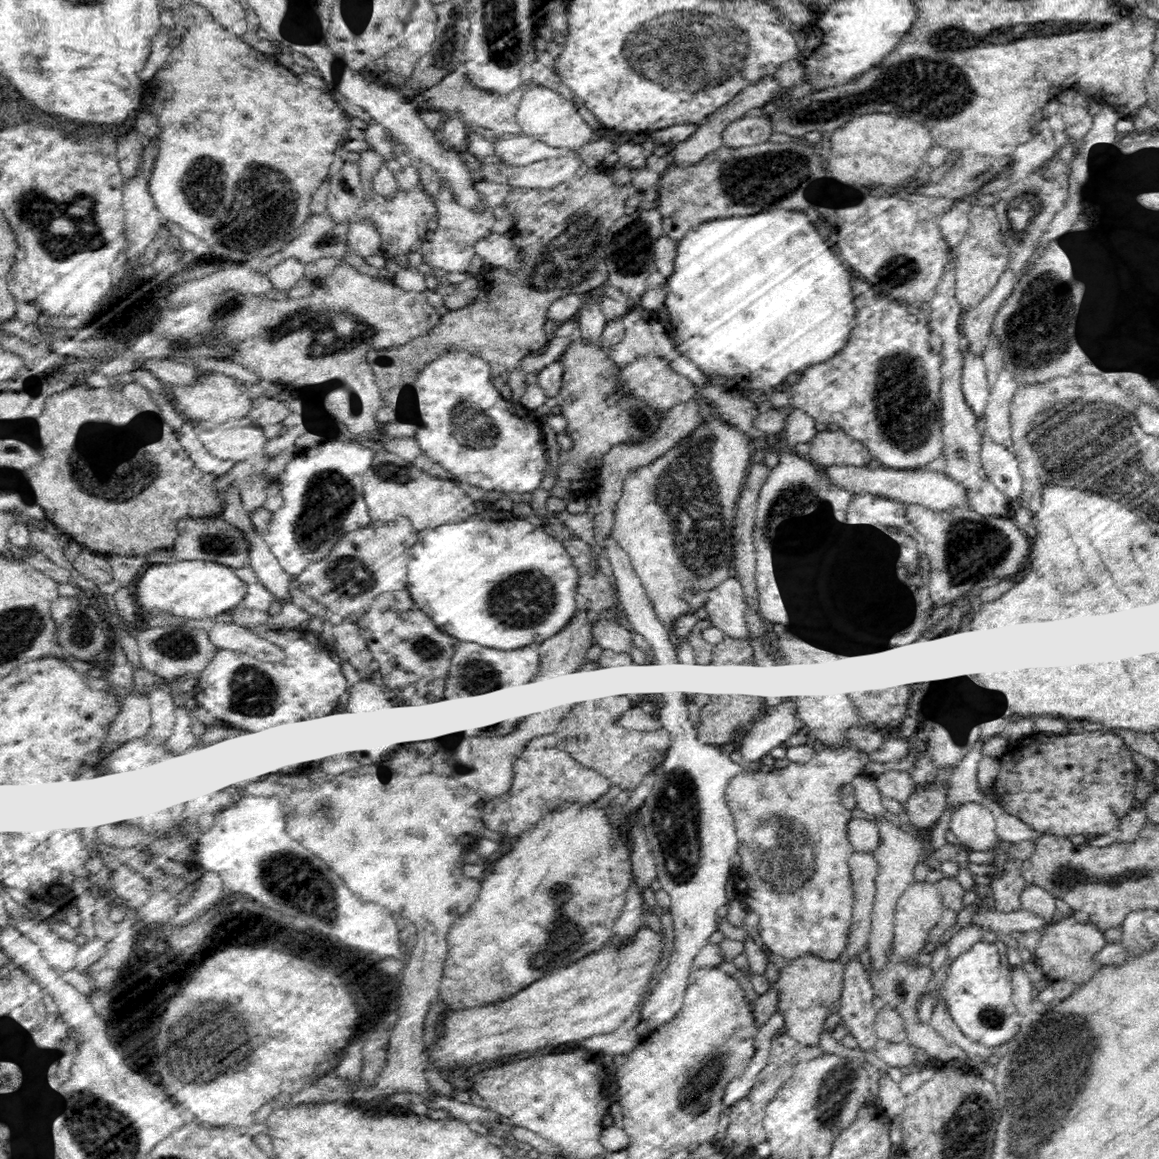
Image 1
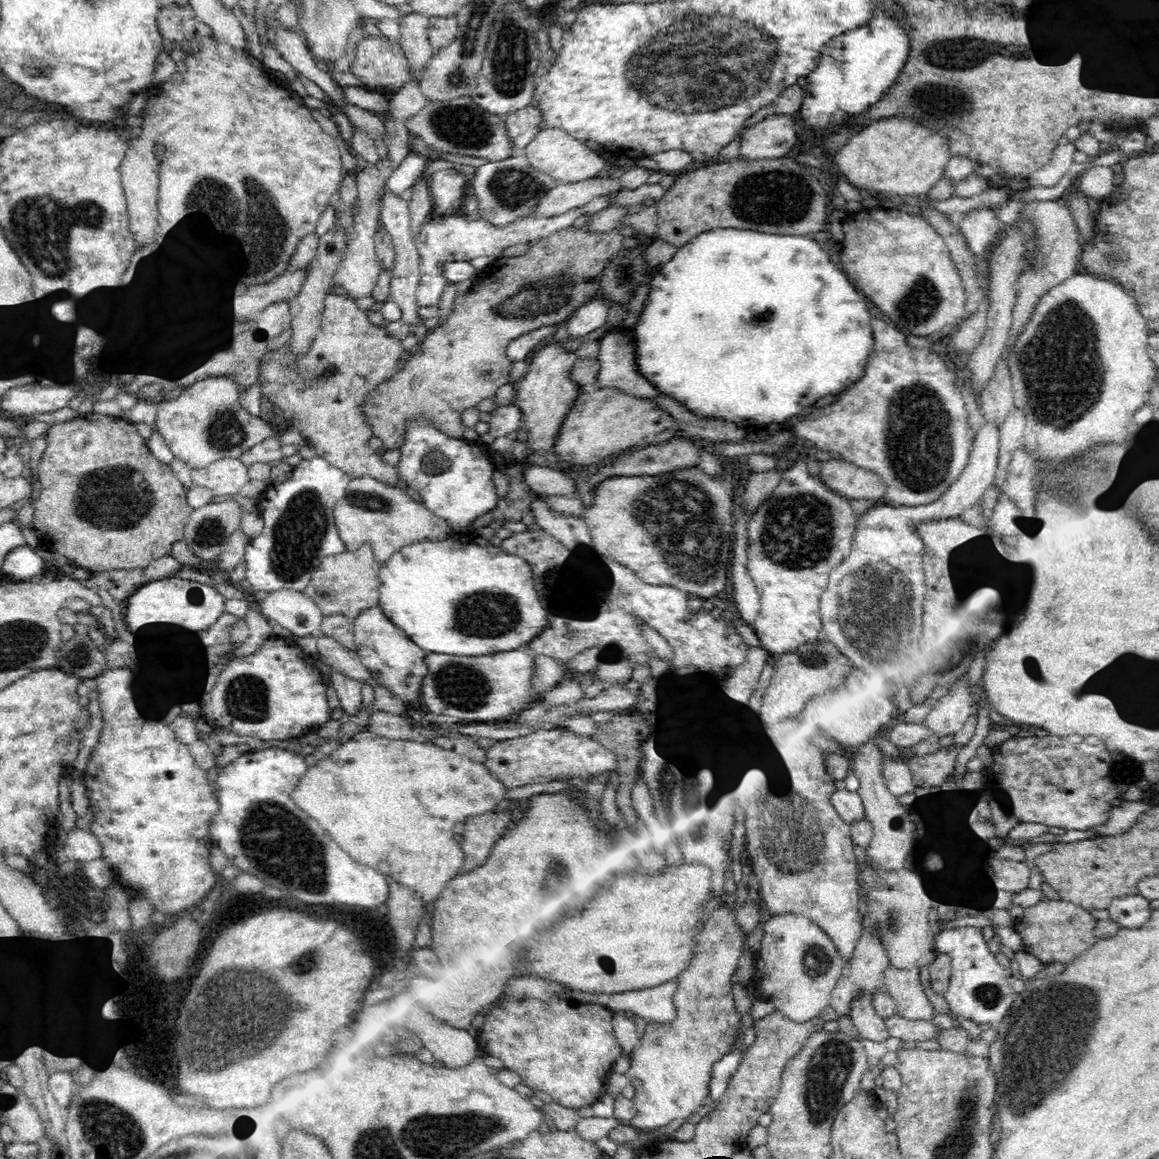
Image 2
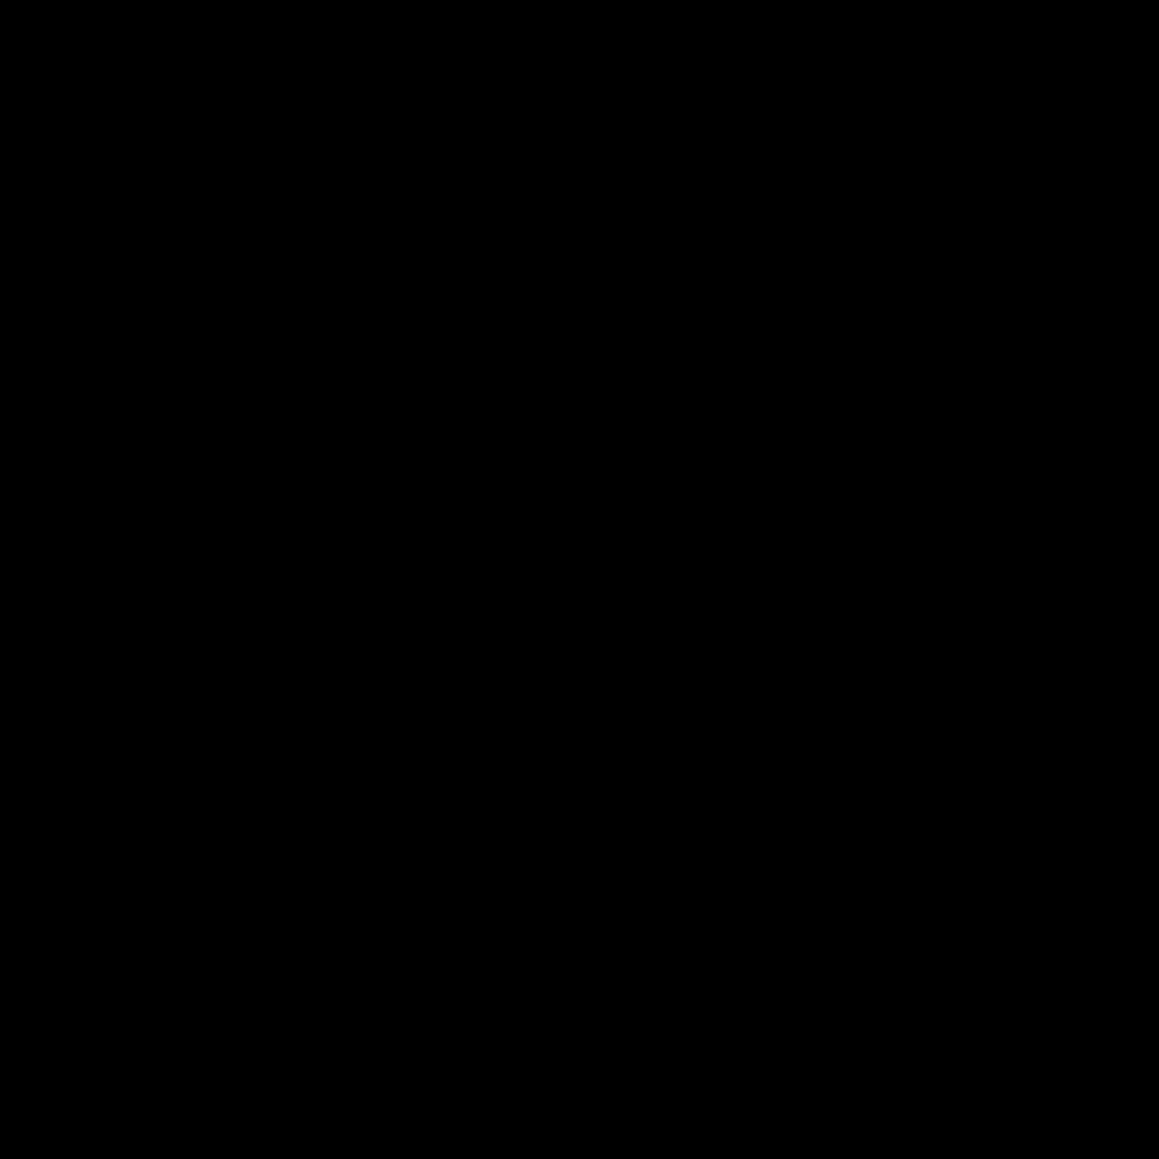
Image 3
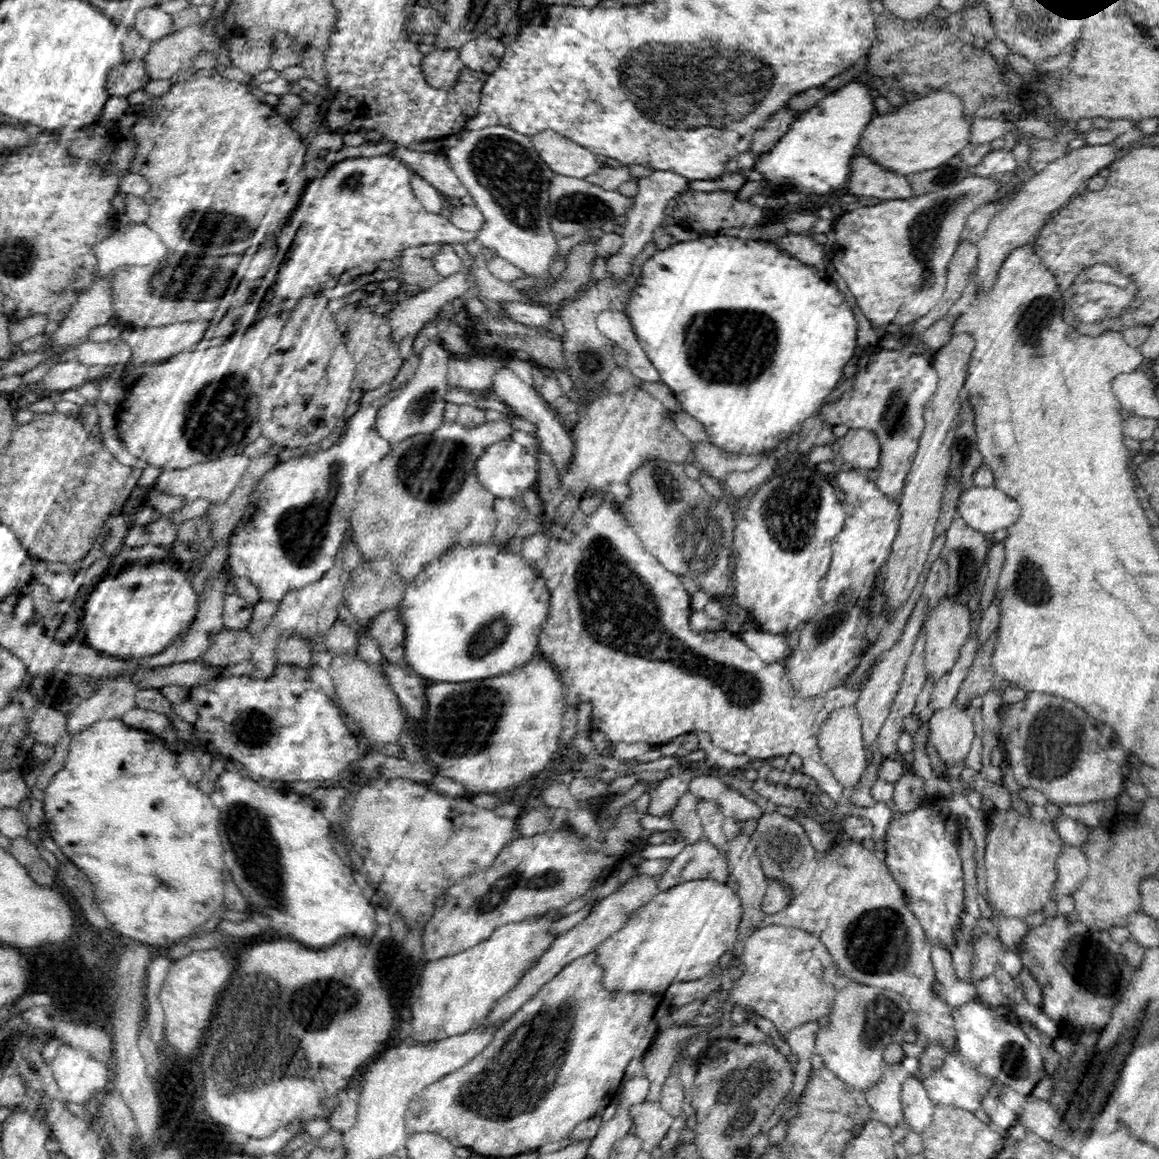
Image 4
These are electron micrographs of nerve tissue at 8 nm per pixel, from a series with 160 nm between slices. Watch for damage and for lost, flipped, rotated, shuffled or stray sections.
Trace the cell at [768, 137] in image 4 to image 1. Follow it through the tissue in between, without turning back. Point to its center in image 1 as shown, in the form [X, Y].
[754, 128]

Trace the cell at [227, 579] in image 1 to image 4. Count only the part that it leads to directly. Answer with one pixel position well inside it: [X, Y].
[138, 613]

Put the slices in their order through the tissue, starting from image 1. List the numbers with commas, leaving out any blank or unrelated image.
1, 2, 4

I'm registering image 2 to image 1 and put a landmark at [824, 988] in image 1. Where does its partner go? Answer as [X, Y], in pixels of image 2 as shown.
[821, 960]

